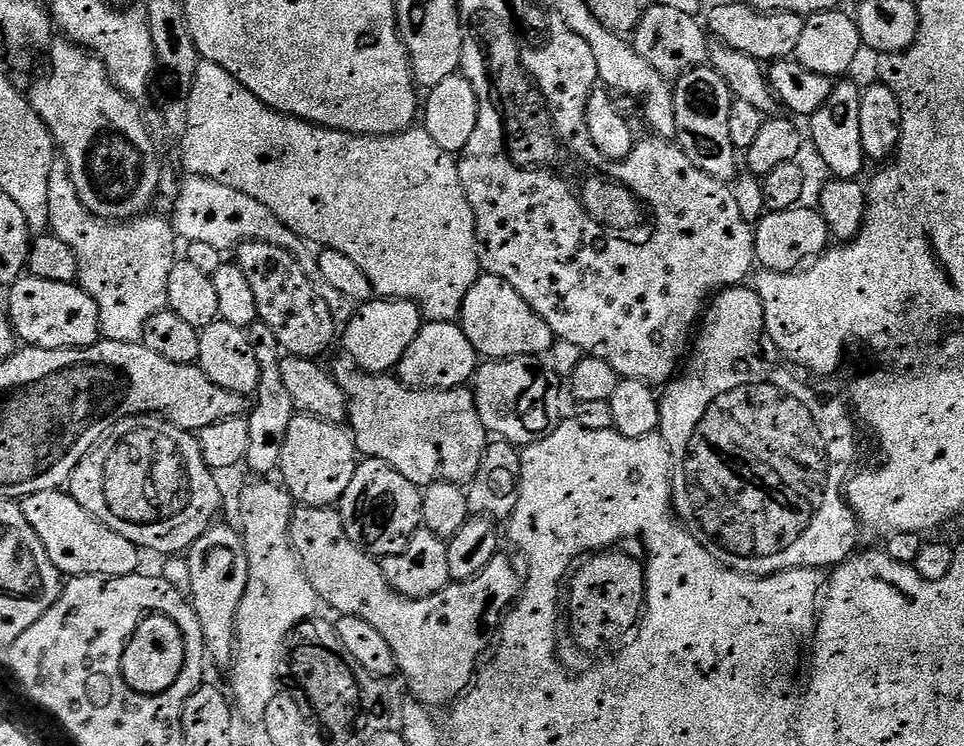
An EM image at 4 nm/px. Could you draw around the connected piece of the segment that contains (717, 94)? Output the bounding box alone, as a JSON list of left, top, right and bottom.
[674,66,738,182]

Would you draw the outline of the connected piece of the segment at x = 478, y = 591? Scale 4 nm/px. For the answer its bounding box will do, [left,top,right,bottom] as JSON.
[292,507,522,706]

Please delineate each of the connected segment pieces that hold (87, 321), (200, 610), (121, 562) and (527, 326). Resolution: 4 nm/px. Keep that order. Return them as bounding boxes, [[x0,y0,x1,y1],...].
[[6,274,102,348],[186,522,248,665],[19,491,141,577],[458,274,554,360]]

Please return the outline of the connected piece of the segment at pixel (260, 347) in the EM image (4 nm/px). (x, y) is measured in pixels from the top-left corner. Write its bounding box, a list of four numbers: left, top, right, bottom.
[246,322,298,474]

